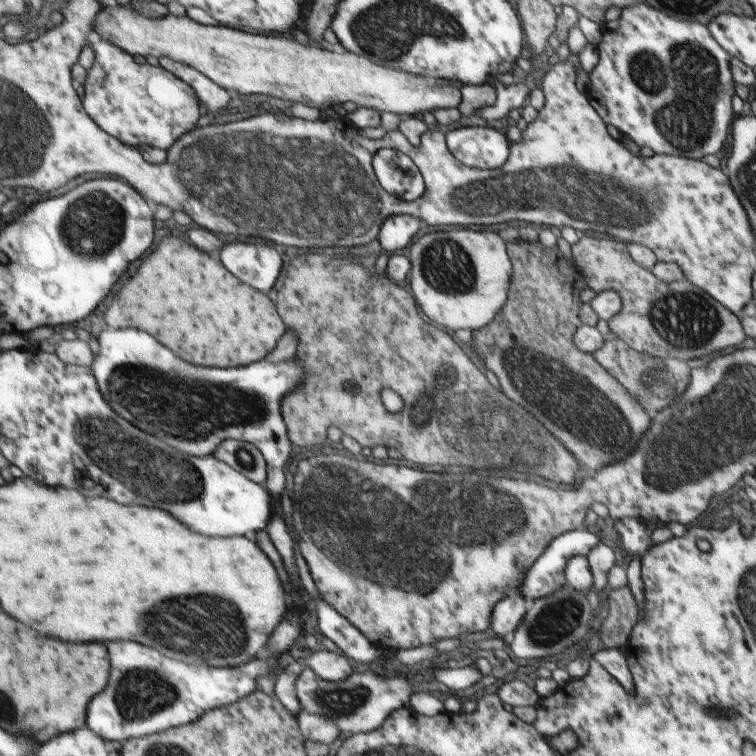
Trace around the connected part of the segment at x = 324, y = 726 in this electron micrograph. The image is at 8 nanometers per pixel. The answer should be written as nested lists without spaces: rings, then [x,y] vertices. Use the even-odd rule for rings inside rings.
[[[301,710],[296,718],[304,741],[330,745],[340,734],[339,729],[328,718],[309,714],[304,710]]]

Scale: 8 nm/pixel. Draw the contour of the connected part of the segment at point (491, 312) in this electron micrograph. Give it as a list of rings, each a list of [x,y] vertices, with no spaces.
[[[446,230],[430,232],[410,246],[412,264],[408,285],[431,322],[450,330],[486,328],[507,304],[513,272],[506,246],[490,230]]]

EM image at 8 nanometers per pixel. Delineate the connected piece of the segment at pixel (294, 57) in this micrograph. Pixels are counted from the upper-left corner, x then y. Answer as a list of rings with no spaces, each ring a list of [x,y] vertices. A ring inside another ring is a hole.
[[[114,4],[99,13],[96,28],[97,34],[132,55],[169,57],[188,64],[233,94],[268,94],[317,108],[320,112],[354,102],[380,114],[393,113],[405,119],[422,117],[423,113],[433,113],[440,108],[458,108],[462,102],[460,90],[450,84],[428,84],[422,75],[378,66],[352,52],[326,52],[318,46],[302,46],[290,38],[248,34],[222,24],[204,26],[187,15],[150,19],[134,8],[130,10]]]

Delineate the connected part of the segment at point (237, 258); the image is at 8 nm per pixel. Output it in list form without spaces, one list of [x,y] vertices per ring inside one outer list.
[[[234,241],[223,249],[220,260],[236,278],[262,293],[271,293],[282,267],[280,254],[264,243]]]

